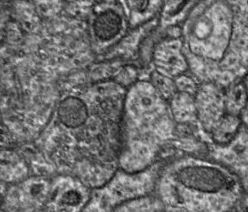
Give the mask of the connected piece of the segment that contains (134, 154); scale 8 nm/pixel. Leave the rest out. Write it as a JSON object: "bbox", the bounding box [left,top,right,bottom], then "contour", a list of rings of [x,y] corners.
{"bbox":[118,76,209,173],"contour":[[[141,76],[127,88],[121,122],[121,148],[118,157],[119,168],[127,173],[137,173],[152,165],[163,148],[173,147],[179,154],[204,156],[209,136],[180,136],[176,130],[169,102],[162,98],[147,76]]]}

